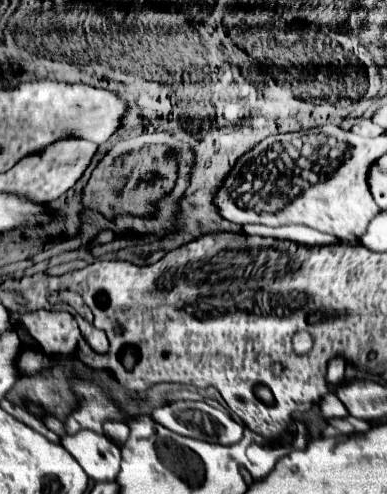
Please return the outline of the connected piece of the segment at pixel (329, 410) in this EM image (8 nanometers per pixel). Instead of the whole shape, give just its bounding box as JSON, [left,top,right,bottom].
[321,393,349,419]

